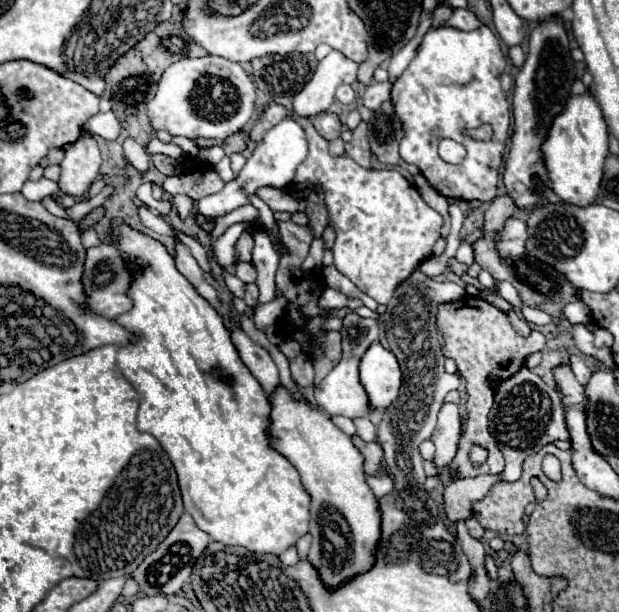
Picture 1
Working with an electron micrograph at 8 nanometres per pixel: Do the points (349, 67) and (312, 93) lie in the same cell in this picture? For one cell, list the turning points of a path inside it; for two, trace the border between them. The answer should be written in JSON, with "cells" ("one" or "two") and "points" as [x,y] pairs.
{"cells":"one","points":[[330,75]]}

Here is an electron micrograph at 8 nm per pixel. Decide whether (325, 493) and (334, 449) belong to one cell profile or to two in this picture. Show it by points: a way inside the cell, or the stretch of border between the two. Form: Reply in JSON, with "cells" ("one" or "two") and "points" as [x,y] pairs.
{"cells":"one","points":[[324,493]]}

